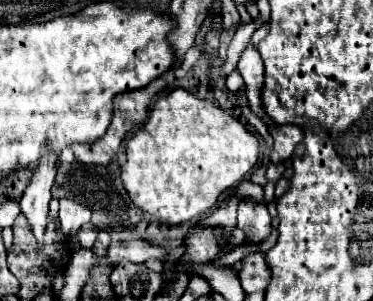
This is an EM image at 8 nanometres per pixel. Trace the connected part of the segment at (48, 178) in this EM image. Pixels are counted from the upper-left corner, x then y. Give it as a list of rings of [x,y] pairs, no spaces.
[[[42,162],[38,170],[34,172],[34,178],[30,186],[24,190],[24,196],[20,200],[22,214],[26,216],[34,236],[42,244],[42,238],[46,234],[46,224],[48,224],[48,202],[50,202],[50,188],[54,182],[56,170],[54,162]]]

